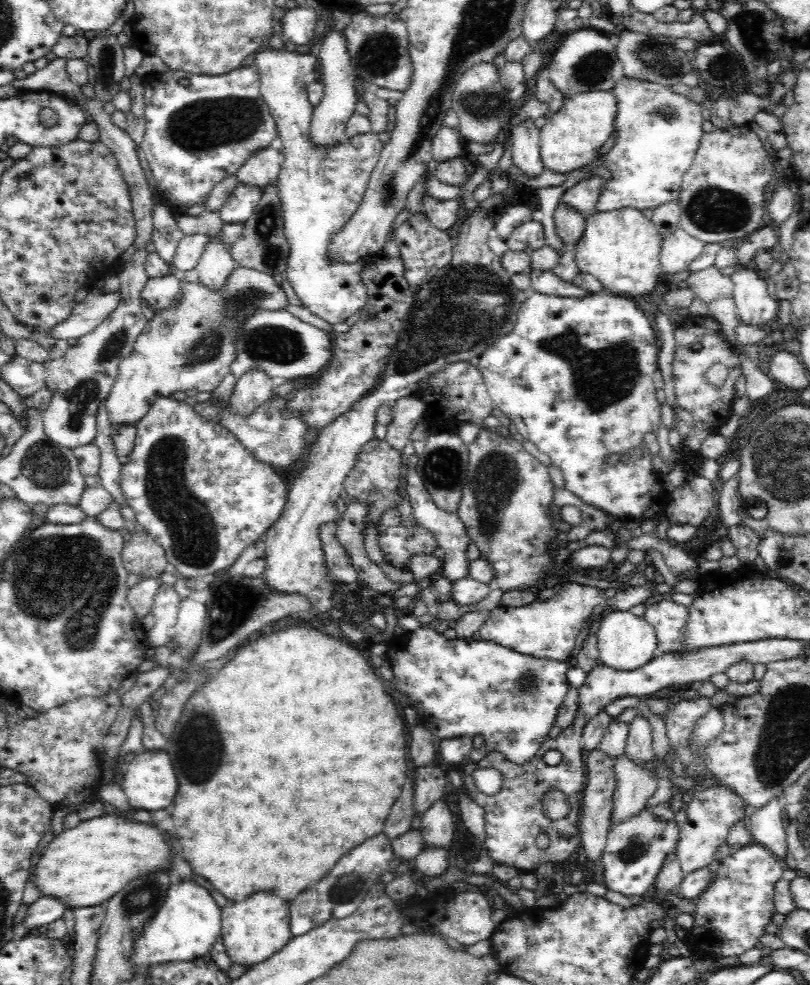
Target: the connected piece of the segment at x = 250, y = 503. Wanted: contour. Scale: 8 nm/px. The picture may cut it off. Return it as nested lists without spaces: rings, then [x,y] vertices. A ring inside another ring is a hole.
[[[168,396],[160,397],[135,425],[137,431],[132,452],[129,454],[128,462],[121,465],[121,491],[127,504],[135,512],[135,518],[147,533],[163,547],[169,566],[175,568],[180,575],[187,578],[199,578],[200,576],[206,576],[206,574],[217,575],[221,573],[236,562],[236,559],[248,544],[254,543],[261,535],[264,536],[266,530],[280,518],[289,492],[289,490],[286,490],[286,482],[274,472],[272,466],[258,462],[252,456],[252,453],[236,438],[236,435],[232,434],[227,428],[220,426],[216,420],[205,419],[184,401],[172,399]]]

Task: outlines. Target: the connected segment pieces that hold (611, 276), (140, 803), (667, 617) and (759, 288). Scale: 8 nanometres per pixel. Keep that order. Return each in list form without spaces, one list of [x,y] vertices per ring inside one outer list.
[[[634,208],[596,212],[585,221],[584,236],[573,248],[579,272],[594,276],[612,295],[624,297],[651,294],[663,282],[659,262],[663,237],[642,212]]]
[[[163,750],[146,751],[135,757],[126,766],[126,772],[124,772],[123,780],[120,783],[121,788],[129,803],[136,810],[149,810],[152,815],[156,815],[158,812],[163,814],[166,806],[172,804],[172,800],[176,796],[176,788],[178,788],[170,756]]]
[[[666,598],[648,605],[643,617],[655,628],[657,634],[656,657],[663,653],[674,653],[682,648],[684,642],[682,630],[688,624],[688,607]]]
[[[738,265],[731,275],[734,283],[733,299],[740,322],[769,330],[768,322],[777,316],[779,301],[770,297],[763,277]]]

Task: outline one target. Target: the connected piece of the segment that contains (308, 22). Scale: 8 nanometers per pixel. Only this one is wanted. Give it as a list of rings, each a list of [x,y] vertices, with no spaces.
[[[308,6],[287,10],[281,19],[282,40],[291,48],[308,44],[314,36],[318,19],[315,10]]]

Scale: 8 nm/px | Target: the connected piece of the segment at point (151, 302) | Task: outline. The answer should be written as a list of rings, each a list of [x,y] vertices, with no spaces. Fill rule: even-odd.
[[[171,272],[168,276],[150,278],[142,289],[141,298],[153,312],[173,307],[181,297],[181,281]]]

